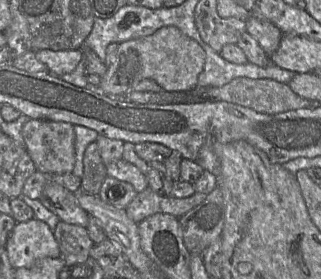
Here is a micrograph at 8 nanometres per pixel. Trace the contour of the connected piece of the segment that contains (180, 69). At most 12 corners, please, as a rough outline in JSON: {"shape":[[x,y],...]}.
{"shape":[[175,26],[111,43],[98,88],[121,95],[143,79],[197,85],[205,52]]}

